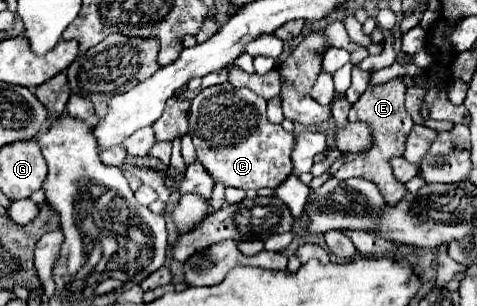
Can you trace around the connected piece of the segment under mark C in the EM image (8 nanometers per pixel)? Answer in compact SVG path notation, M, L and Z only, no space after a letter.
M222 83L202 89L192 99L188 123L200 163L214 181L222 181L226 187L276 189L292 173L294 133L286 133L282 125L272 125L266 119L266 99L246 87Z

